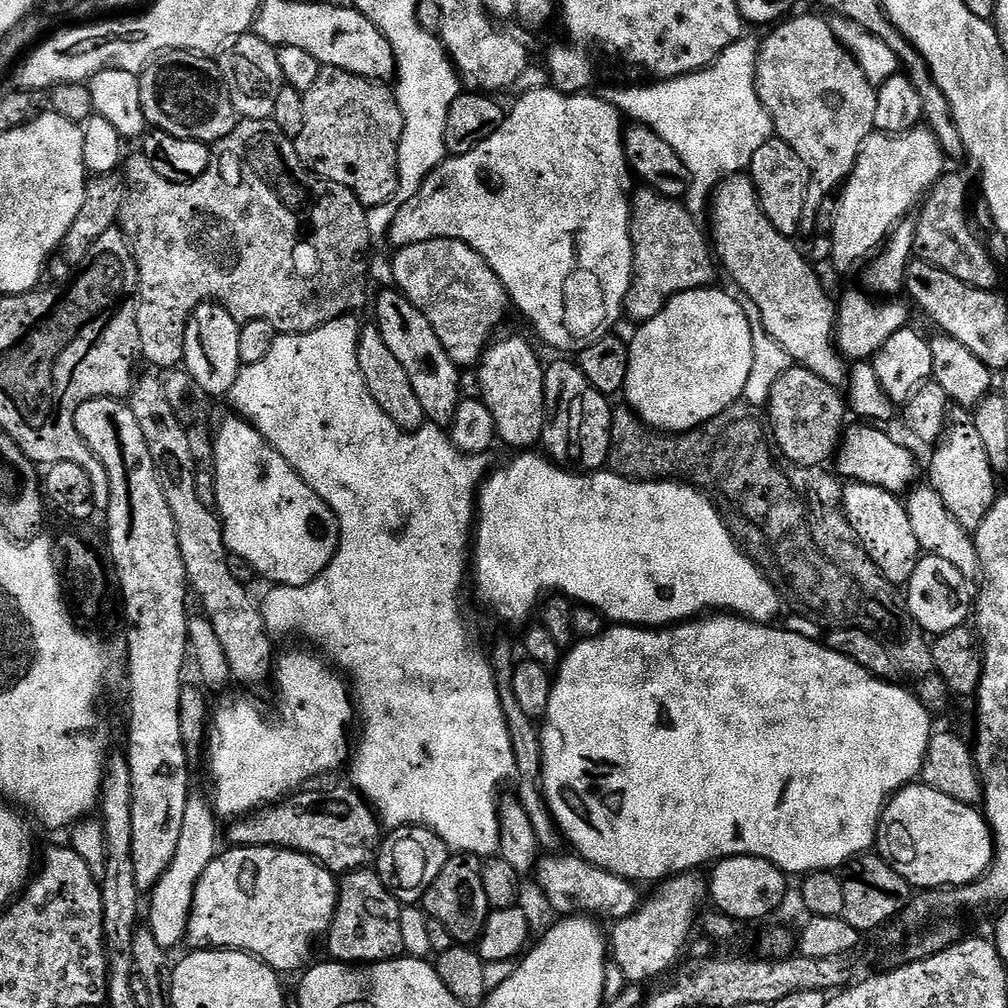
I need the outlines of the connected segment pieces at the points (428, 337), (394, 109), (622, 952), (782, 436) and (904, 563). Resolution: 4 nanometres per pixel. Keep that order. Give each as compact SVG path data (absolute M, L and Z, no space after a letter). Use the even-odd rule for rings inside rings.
M386 288L380 293L382 294L376 302L376 324L385 345L404 368L412 390L424 408L425 417L435 427L449 429L455 423L456 411L460 405L460 398L457 396L461 372L459 367L443 355L438 336L419 309L397 289ZM435 365L438 365L438 370L430 370Z
M332 74L332 77L322 78L309 92L303 93L302 99L304 102L302 126L300 131L295 133L296 140L296 156L309 168L312 172L317 172L324 180L329 180L330 183L336 184L341 189L351 192L357 201L365 208L379 208L389 200L393 199L399 191L400 179L398 177L398 146L400 144L402 132L404 130L404 116L396 103L395 95L388 87L382 88L382 85L369 82L358 76L349 76L347 74Z
M677 874L655 885L656 893L645 899L626 918L611 925L612 933L606 936L610 949L610 960L628 979L632 986L643 985L643 980L652 980L670 967L676 955L684 948L688 940L688 931L692 928L692 919L696 916L696 904L692 901L692 884L689 877Z
M793 366L773 382L773 388L769 392L766 412L768 412L768 424L772 427L772 436L776 439L776 444L780 447L780 452L789 460L796 464L797 469L819 468L824 464L823 460L828 461L833 457L837 449L838 441L842 436L840 430L840 420L837 417L837 410L831 406L830 400L834 392L833 385L825 384L809 371L808 368Z
M845 483L842 488L842 511L854 531L868 557L880 569L881 576L889 585L907 585L916 564L920 561L922 549L918 542L918 534L914 534L914 526L910 526L908 510L903 499L891 496L887 488L877 485Z

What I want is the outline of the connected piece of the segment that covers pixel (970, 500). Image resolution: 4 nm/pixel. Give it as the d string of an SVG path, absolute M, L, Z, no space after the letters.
M971 423L954 425L945 434L944 441L938 444L935 445L937 448L932 456L932 465L928 468L927 483L936 489L949 514L972 534L993 504L997 477L982 446L982 438Z

